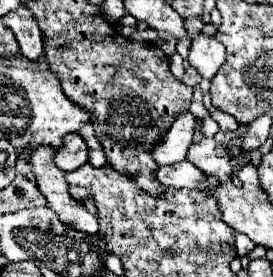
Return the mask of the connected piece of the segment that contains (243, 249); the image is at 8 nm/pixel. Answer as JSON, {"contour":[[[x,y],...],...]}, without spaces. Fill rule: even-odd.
{"contour":[[[235,232],[235,248],[237,248],[237,256],[247,256],[255,248],[255,244],[245,234]]]}

